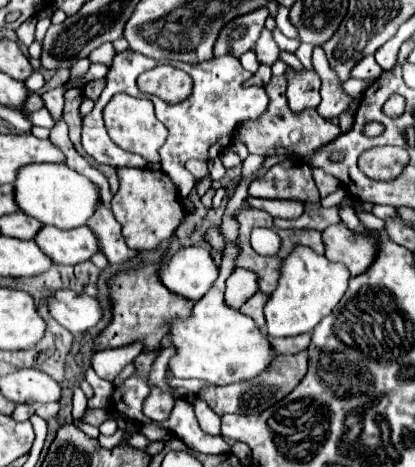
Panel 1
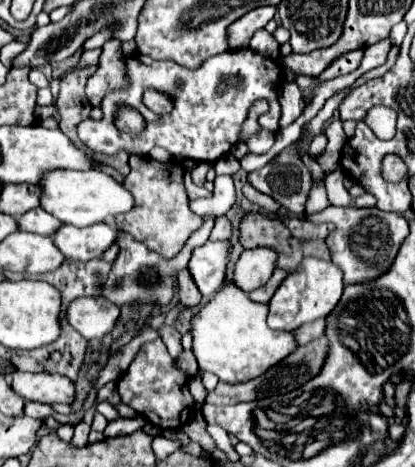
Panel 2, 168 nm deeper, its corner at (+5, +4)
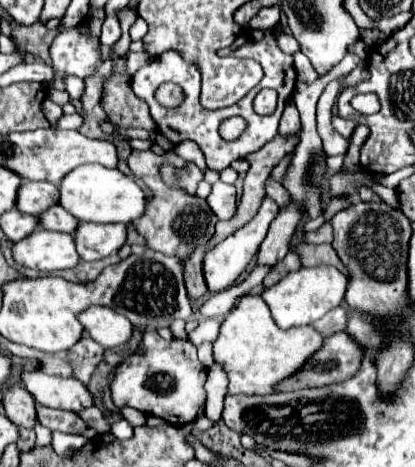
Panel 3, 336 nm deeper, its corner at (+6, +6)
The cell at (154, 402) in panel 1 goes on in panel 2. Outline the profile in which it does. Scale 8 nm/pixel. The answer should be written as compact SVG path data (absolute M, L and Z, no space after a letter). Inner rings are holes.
M191 350L183 351L175 358L175 363L189 376L189 378L197 376L198 365Z

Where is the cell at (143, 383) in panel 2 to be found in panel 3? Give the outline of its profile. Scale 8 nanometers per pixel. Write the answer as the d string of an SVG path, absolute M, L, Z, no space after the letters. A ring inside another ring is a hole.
M144 332L144 356L128 356L110 386L114 404L136 408L144 414L158 416L174 426L190 424L196 418L198 408L206 400L206 368L196 358L196 348L188 340L172 340L166 342L158 332Z

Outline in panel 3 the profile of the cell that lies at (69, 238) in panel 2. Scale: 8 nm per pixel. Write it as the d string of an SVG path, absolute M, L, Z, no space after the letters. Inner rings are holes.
M80 222L72 234L82 260L94 262L120 250L126 242L126 224L84 224Z

